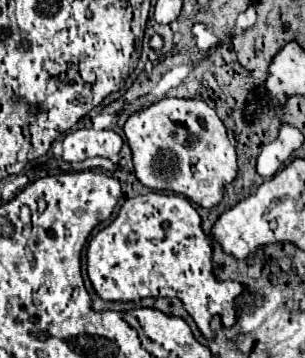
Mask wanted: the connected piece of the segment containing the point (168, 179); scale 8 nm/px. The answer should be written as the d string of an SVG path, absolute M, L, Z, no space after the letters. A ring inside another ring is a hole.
M160 99L142 111L130 115L124 123L124 135L132 149L134 173L138 181L154 191L174 191L188 197L200 207L214 207L222 201L222 187L236 177L236 149L228 139L224 123L216 111L200 99Z

